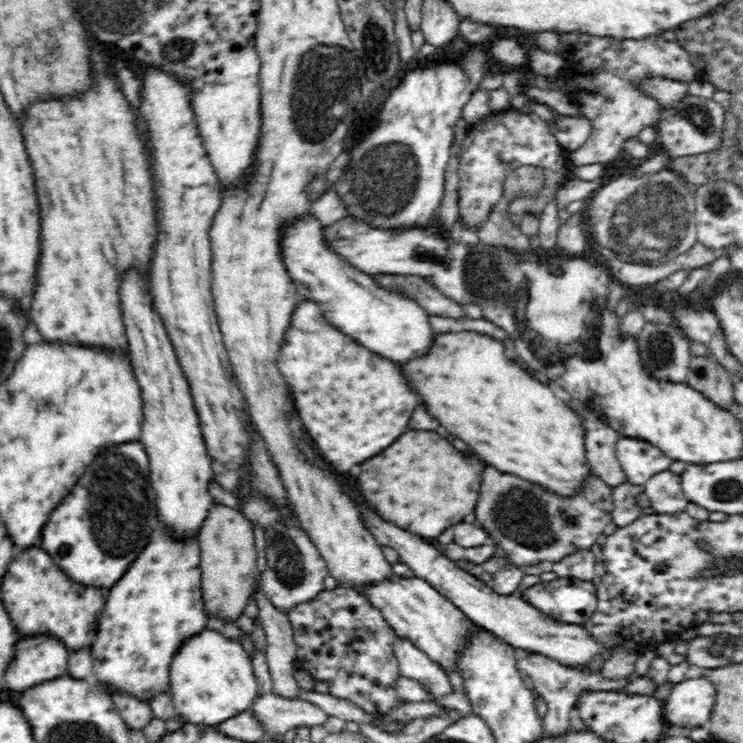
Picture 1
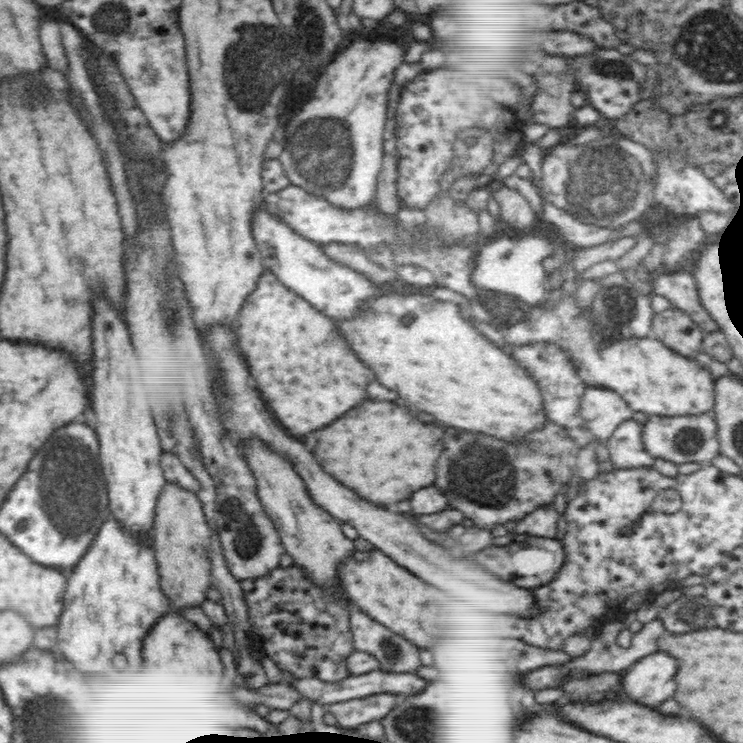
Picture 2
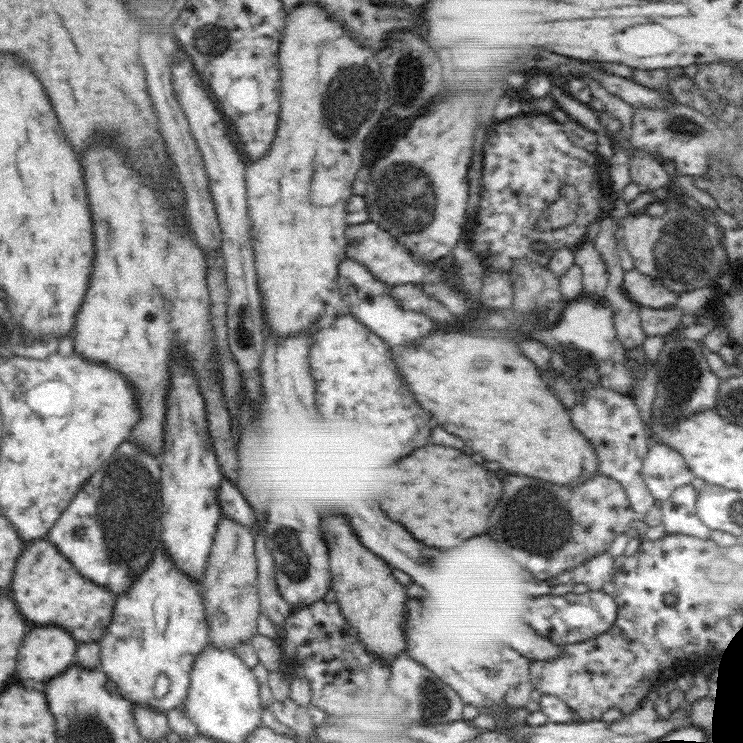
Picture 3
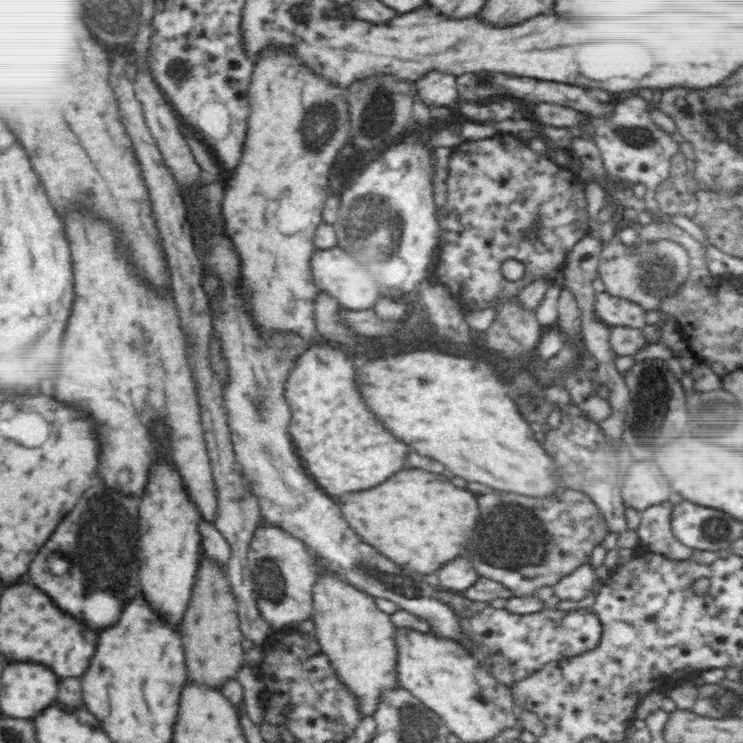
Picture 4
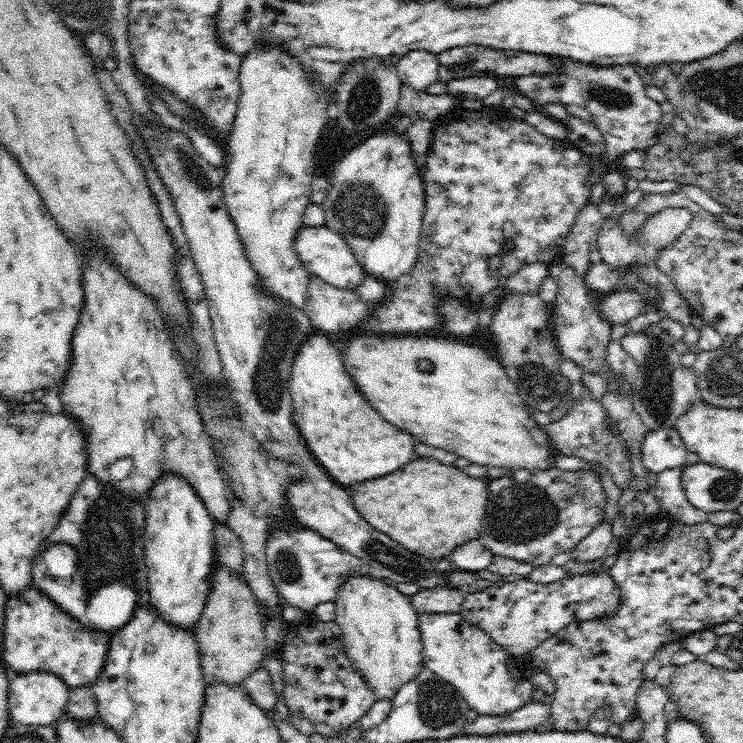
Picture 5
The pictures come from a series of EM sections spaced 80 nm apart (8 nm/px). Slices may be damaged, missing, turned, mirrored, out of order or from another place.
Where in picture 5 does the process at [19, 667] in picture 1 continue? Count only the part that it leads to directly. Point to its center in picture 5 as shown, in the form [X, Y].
[34, 699]

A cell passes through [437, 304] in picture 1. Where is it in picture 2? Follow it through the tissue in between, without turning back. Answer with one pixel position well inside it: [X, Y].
[352, 255]

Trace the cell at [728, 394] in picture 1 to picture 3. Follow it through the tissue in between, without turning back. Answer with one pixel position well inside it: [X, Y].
[742, 399]

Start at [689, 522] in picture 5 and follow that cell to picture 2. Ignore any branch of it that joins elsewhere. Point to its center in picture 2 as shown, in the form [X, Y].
[625, 446]

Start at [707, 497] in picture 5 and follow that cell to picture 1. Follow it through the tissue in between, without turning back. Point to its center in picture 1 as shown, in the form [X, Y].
[731, 487]

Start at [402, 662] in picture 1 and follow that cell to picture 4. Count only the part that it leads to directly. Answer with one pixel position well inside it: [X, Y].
[406, 729]

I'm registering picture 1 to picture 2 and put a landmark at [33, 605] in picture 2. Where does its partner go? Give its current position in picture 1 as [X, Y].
[70, 638]

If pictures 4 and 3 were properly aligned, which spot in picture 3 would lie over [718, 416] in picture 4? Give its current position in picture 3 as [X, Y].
[742, 403]

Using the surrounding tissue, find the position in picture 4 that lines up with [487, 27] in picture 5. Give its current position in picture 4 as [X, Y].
[506, 59]

